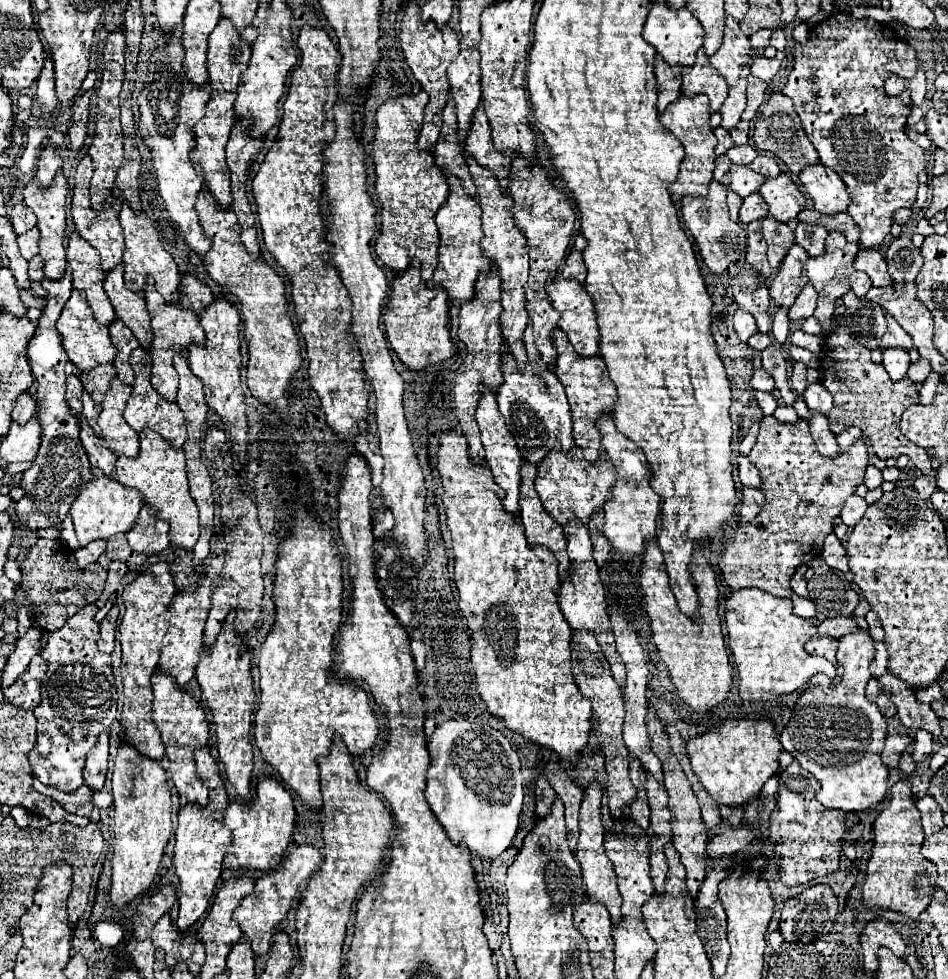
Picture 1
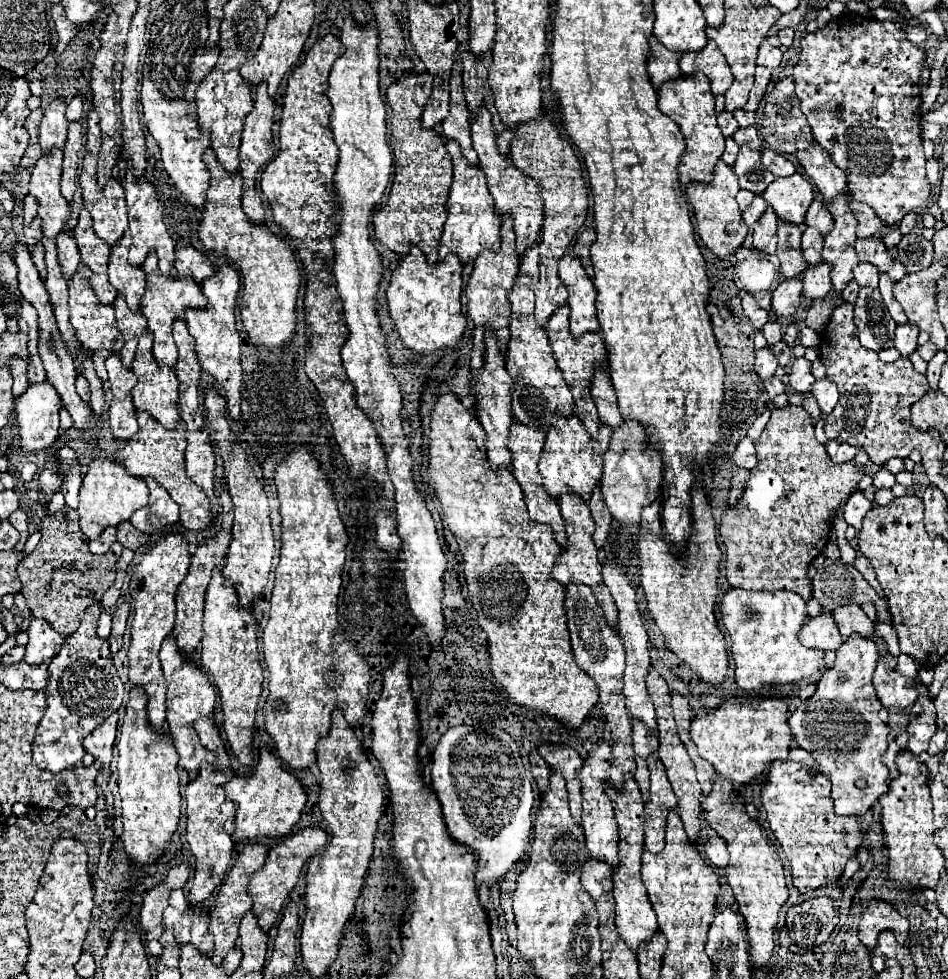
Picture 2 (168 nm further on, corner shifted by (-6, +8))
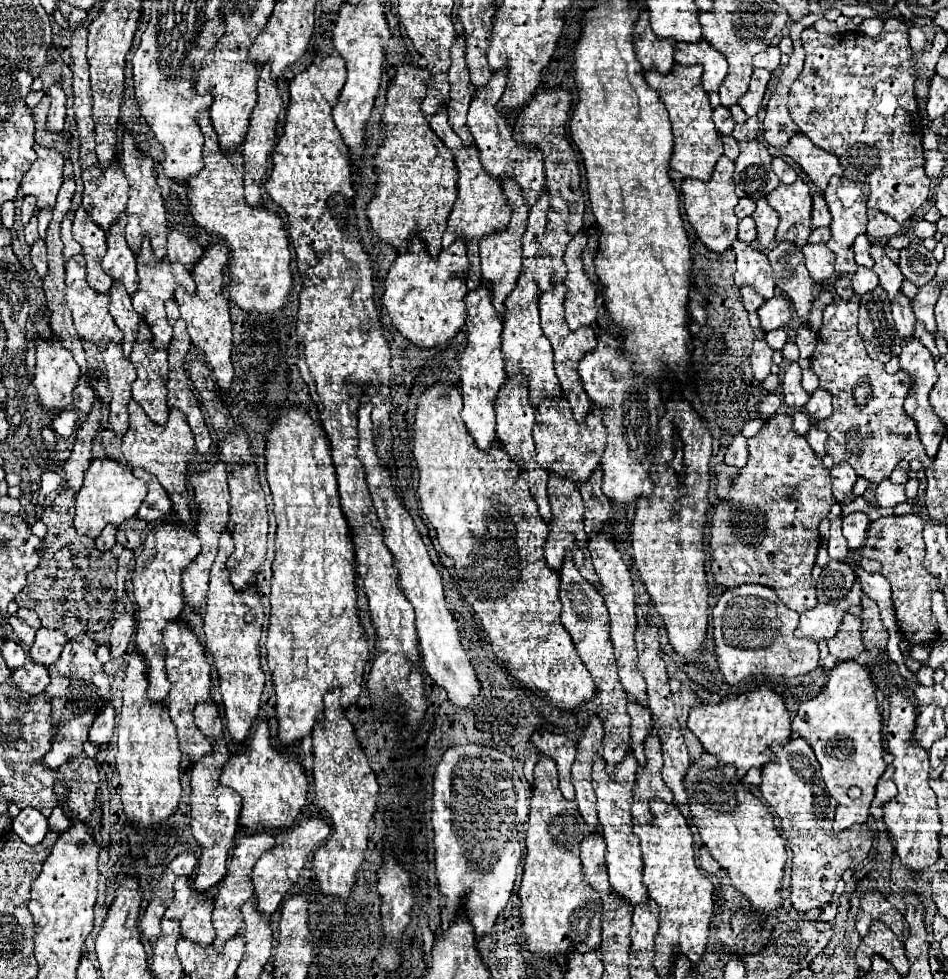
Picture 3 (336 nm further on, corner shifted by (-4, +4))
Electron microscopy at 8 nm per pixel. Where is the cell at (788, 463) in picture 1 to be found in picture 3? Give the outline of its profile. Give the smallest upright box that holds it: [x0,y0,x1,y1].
[710,413,836,613]

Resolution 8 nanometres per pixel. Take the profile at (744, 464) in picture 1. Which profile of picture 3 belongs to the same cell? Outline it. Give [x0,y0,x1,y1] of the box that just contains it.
[726,435,748,469]

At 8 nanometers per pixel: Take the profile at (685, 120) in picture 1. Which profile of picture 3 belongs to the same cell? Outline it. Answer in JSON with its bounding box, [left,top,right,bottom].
[646,65,722,181]

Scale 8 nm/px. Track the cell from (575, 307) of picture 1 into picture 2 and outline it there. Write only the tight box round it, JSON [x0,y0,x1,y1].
[558,253,598,337]

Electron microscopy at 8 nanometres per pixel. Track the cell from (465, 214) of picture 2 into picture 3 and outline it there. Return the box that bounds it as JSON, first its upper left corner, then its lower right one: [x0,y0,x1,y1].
[430,109,510,249]

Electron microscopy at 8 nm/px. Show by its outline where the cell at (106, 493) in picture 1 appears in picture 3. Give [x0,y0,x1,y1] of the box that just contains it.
[74,459,148,539]

